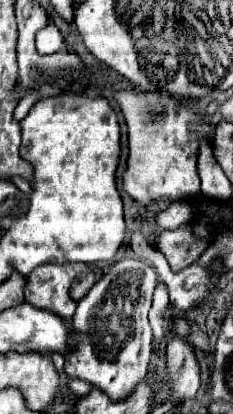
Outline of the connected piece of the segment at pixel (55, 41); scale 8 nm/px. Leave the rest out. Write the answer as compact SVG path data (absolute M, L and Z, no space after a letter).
M53 20L36 34L35 43L40 54L52 54L65 48L63 35Z

